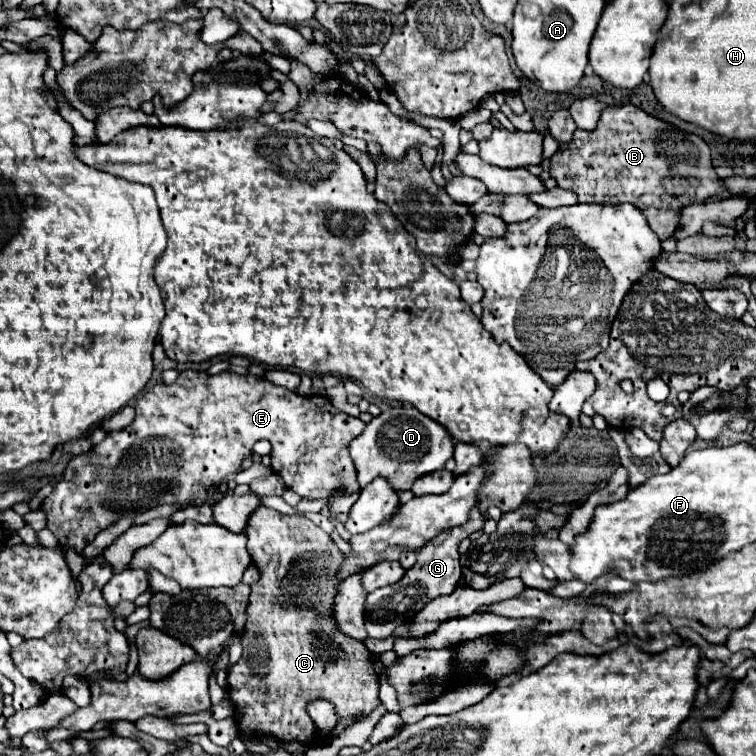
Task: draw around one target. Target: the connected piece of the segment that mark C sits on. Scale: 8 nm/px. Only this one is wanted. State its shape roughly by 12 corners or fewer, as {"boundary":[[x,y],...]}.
{"boundary":[[257,507],[261,573],[229,695],[243,735],[315,743],[379,705],[367,647],[325,605],[341,555]]}

